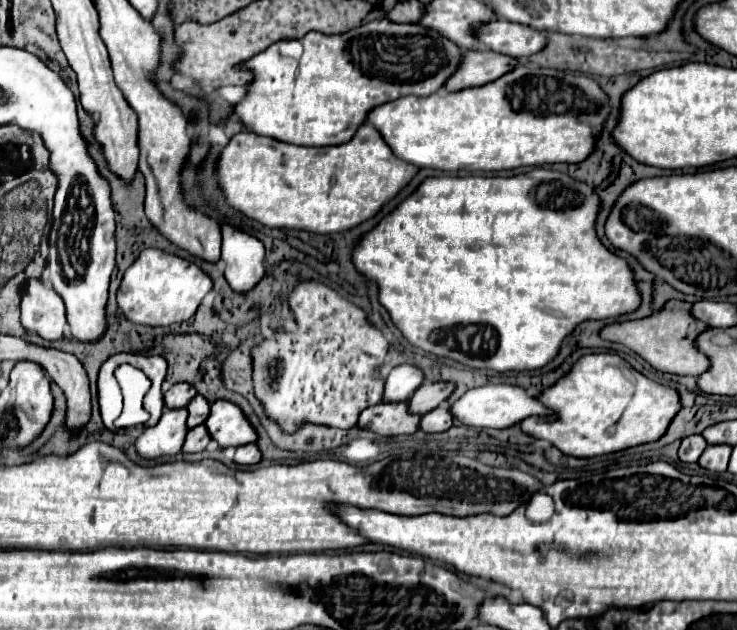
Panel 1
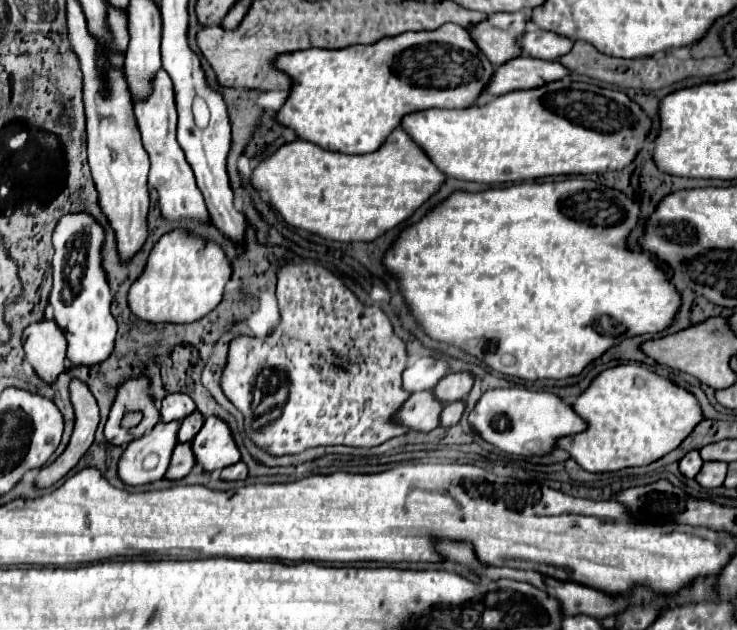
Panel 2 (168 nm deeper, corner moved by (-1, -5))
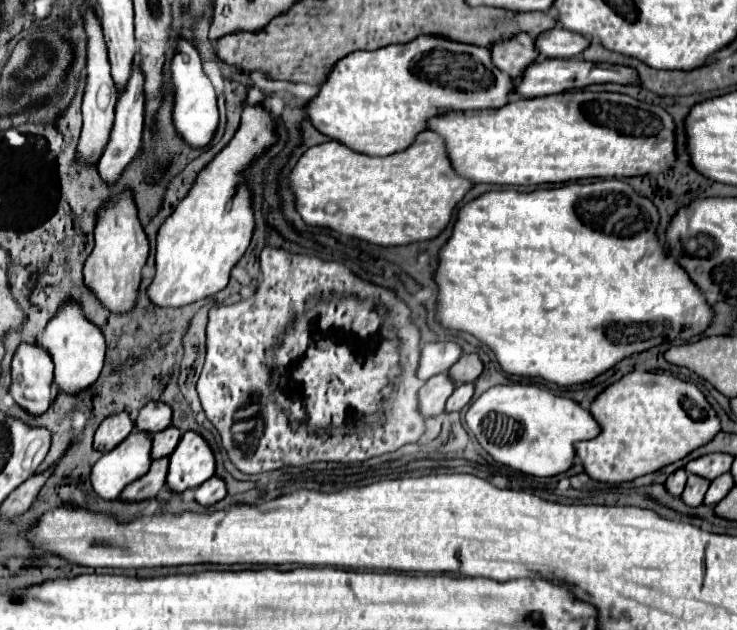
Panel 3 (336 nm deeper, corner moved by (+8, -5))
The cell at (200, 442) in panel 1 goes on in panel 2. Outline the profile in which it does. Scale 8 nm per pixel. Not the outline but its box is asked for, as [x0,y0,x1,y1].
[165,443,195,481]

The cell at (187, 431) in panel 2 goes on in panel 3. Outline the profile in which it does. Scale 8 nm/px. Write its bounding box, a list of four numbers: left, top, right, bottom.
[152,425,182,459]

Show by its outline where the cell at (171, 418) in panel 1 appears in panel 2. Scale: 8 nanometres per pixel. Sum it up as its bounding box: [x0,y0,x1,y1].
[117,421,179,487]

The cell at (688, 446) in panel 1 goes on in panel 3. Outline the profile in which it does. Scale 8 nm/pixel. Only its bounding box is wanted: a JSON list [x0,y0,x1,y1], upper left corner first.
[666,469,688,495]

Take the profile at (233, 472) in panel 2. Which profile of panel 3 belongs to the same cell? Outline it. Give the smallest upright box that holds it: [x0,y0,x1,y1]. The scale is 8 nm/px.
[196,475,226,507]

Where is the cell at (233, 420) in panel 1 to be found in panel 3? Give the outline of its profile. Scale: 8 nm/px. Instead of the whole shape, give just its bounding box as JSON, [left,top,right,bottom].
[168,431,216,491]

